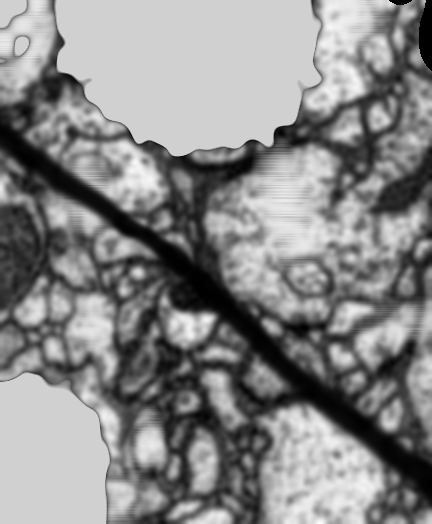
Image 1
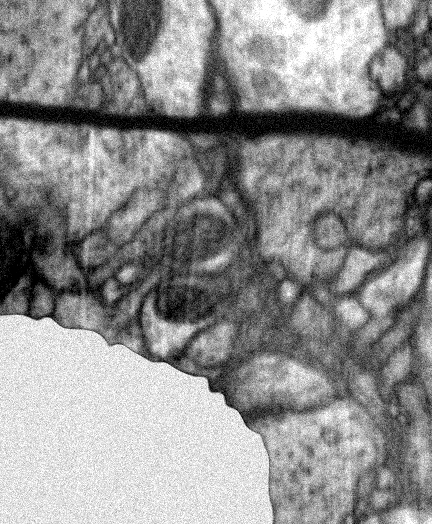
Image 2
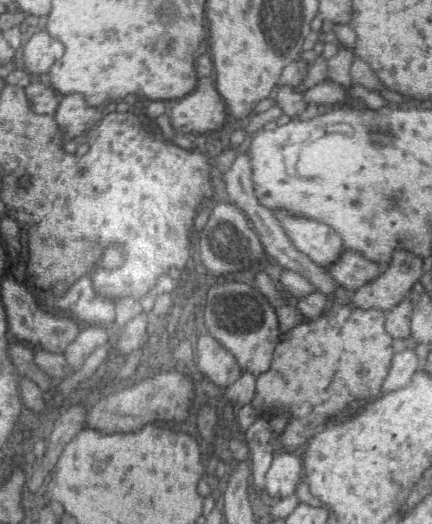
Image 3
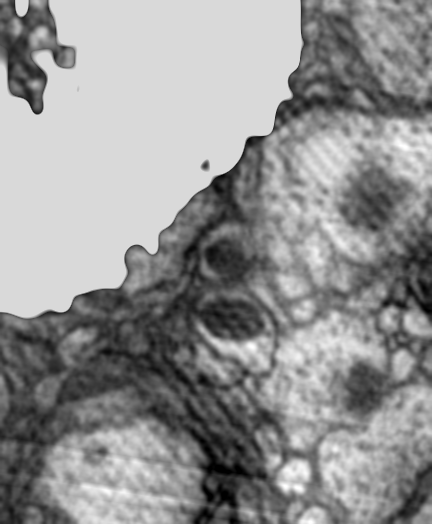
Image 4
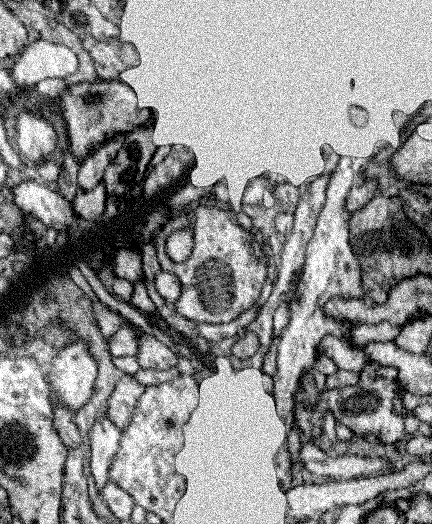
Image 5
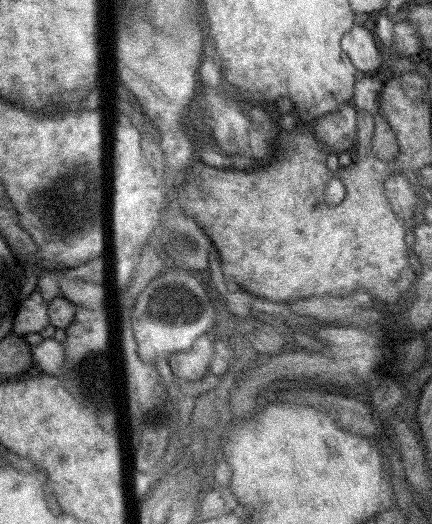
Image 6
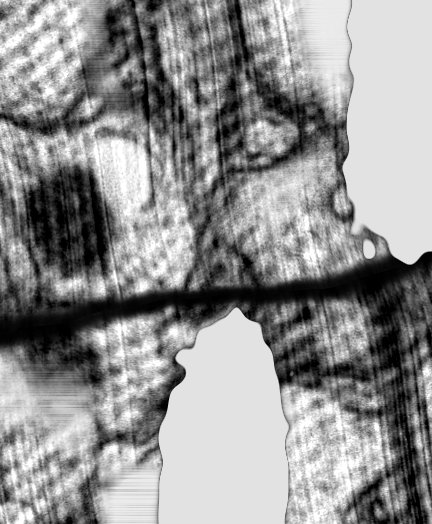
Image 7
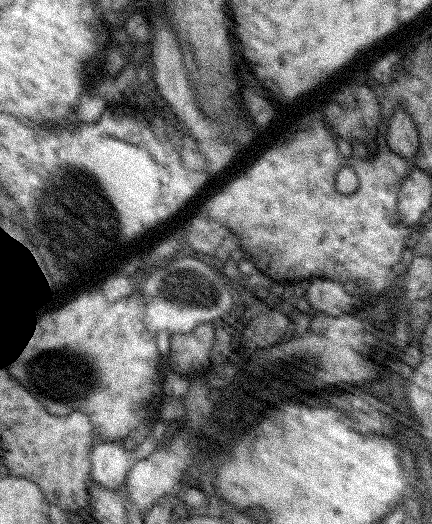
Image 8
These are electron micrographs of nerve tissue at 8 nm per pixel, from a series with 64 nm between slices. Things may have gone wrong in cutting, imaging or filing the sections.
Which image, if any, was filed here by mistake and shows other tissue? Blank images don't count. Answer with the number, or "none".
5

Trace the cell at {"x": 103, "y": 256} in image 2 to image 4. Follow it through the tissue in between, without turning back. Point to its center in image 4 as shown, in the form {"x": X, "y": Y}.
{"x": 346, "y": 278}

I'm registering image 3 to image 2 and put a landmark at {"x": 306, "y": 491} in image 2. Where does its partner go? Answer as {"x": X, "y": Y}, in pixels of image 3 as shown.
{"x": 126, "y": 516}

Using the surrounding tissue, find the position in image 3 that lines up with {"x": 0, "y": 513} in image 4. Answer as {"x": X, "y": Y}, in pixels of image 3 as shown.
{"x": 13, "y": 514}

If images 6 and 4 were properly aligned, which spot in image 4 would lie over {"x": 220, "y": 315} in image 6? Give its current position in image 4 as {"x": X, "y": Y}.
{"x": 182, "y": 319}

